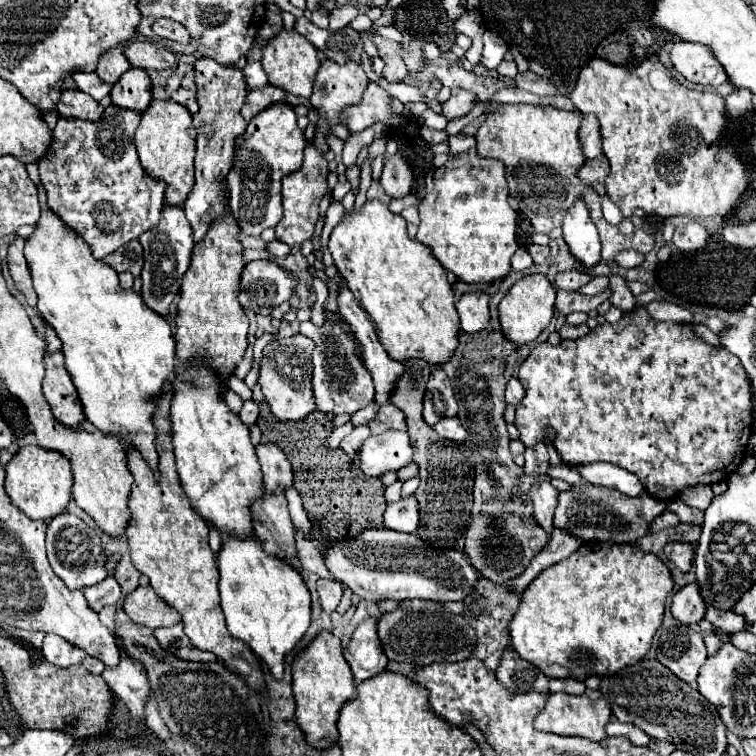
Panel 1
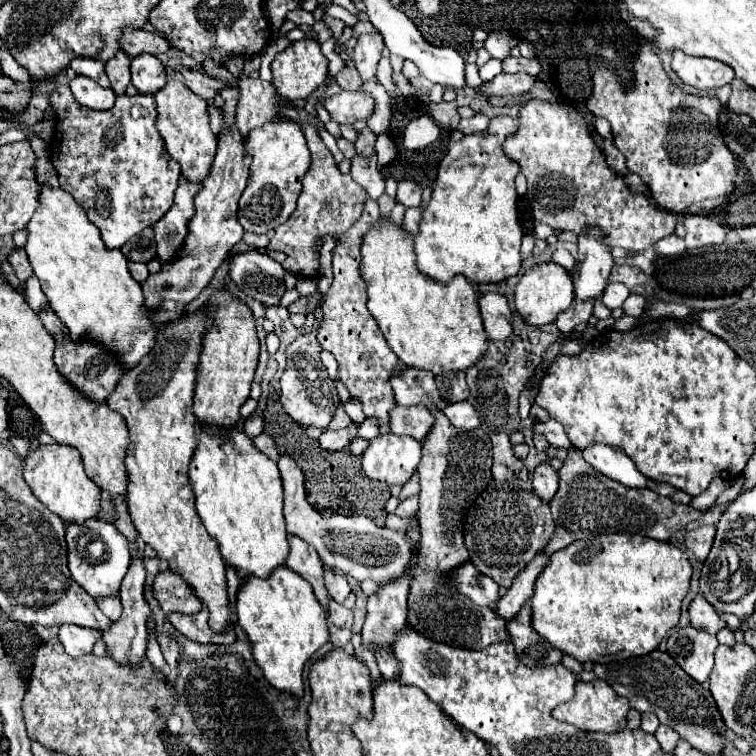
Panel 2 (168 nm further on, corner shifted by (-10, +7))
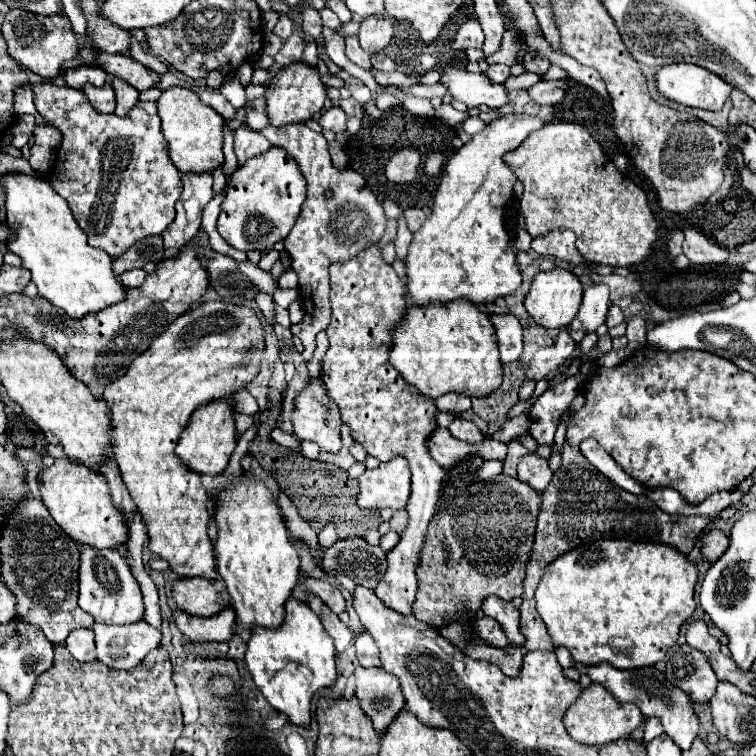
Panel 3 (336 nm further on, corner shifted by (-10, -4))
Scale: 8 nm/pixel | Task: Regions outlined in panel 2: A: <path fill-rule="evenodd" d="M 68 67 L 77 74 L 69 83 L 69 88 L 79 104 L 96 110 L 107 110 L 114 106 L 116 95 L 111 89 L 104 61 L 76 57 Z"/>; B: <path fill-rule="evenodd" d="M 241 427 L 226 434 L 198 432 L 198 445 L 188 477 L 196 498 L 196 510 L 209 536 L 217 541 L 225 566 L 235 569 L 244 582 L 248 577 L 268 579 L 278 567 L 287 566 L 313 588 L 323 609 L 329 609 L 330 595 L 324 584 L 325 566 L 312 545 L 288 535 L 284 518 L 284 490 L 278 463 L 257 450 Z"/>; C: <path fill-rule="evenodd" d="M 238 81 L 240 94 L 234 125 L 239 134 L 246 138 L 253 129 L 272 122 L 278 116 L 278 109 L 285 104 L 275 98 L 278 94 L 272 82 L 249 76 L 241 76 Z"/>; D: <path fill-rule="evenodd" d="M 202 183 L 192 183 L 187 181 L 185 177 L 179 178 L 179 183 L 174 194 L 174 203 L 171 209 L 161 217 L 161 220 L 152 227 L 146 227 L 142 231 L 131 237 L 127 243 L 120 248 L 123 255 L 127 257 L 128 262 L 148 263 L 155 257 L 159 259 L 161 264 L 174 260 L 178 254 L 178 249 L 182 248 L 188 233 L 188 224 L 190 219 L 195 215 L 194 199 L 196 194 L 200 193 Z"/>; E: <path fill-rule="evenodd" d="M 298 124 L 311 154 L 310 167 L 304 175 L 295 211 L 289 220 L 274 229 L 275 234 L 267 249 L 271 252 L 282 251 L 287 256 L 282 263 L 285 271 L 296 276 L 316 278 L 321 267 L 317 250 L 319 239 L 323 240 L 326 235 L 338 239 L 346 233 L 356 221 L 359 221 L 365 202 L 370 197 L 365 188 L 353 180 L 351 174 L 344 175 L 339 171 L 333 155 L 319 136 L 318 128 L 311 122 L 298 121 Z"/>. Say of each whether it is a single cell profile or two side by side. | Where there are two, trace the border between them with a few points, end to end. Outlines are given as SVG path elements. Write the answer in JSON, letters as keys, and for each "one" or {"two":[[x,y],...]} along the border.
{"A":{"two":[[77,75],[90,76],[101,86],[109,86]]},"B":{"two":[[288,535],[289,550],[284,562],[285,565]]},"C":"one","D":{"two":[[152,227],[155,242],[156,256]]},"E":"one"}

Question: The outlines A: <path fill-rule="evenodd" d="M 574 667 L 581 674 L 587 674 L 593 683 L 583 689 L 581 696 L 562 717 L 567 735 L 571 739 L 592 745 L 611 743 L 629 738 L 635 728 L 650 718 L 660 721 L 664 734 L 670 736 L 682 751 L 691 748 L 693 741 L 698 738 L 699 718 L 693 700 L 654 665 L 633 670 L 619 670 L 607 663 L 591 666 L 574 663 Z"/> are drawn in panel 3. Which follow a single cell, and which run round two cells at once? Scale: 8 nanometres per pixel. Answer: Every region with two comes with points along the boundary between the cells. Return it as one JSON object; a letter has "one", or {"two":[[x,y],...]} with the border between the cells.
{"A":{"two":[[593,683],[600,683],[619,702],[632,703],[645,719]]}}

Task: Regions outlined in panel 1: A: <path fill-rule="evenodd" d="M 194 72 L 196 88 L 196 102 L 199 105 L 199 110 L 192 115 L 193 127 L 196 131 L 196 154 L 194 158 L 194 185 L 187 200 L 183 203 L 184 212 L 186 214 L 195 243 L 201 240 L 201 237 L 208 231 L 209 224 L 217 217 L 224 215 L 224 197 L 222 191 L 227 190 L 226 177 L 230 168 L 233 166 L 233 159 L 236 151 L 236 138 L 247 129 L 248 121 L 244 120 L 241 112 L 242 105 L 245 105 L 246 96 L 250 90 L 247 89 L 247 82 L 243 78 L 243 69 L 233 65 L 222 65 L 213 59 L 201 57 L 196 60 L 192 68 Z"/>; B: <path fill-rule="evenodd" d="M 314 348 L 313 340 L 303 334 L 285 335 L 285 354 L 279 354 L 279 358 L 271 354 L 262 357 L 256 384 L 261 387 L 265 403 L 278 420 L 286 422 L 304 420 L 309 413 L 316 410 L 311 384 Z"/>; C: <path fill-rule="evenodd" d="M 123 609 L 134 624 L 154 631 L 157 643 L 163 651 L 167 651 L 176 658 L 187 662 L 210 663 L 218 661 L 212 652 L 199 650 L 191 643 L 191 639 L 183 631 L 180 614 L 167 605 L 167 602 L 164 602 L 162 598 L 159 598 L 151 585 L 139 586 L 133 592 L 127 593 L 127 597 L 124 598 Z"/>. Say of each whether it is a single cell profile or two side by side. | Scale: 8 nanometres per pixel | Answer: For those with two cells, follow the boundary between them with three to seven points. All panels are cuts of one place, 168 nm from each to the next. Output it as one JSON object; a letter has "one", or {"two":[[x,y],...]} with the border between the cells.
{"A":"one","B":"one","C":{"two":[[181,623],[177,622],[173,625],[157,627],[153,630]]}}

